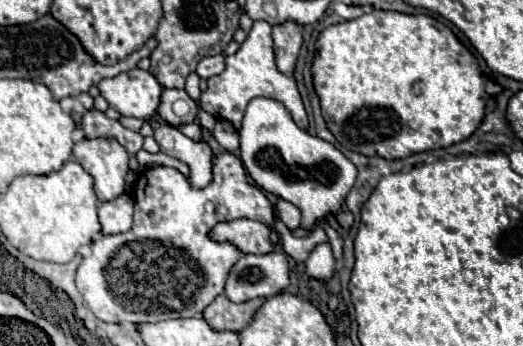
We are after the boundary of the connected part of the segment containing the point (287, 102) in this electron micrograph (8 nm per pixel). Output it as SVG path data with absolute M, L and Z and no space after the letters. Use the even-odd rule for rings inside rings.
M254 21L246 41L240 45L240 49L226 57L226 69L220 75L214 75L208 79L208 89L200 95L200 107L208 111L210 115L216 115L220 119L230 121L236 129L240 129L244 109L250 99L254 97L268 97L280 101L288 111L294 123L298 127L306 129L308 127L308 115L304 111L298 87L294 77L282 75L276 65L274 65L274 49L272 49L272 35L270 35L270 25L266 21Z

